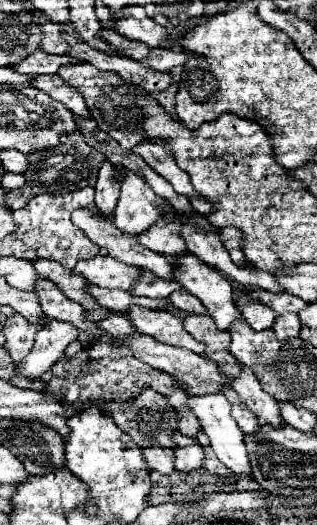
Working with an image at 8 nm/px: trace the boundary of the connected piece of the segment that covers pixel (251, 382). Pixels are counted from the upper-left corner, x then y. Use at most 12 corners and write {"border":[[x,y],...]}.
{"border":[[242,366],[232,388],[260,424],[282,428],[280,404]]}

